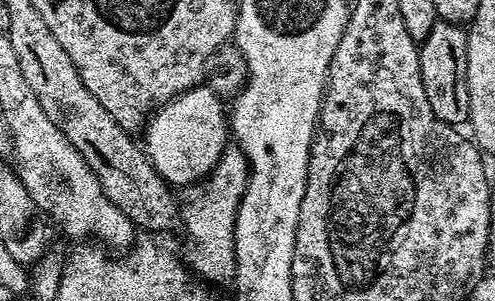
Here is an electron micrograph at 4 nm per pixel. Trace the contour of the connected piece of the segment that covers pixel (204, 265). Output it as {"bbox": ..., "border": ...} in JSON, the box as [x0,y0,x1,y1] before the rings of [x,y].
{"bbox":[182,145,248,285],"border":[[[228,145],[225,146],[224,154],[221,155],[220,160],[216,162],[216,168],[212,170],[212,174],[207,176],[191,192],[193,195],[185,203],[183,200],[182,223],[188,226],[188,235],[192,238],[193,243],[193,247],[188,251],[186,263],[201,280],[209,285],[219,285],[218,283],[231,284],[236,278],[236,238],[234,237],[234,229],[236,228],[236,214],[240,208],[240,199],[244,196],[247,184],[248,162],[246,157],[240,152],[239,147]]]}

